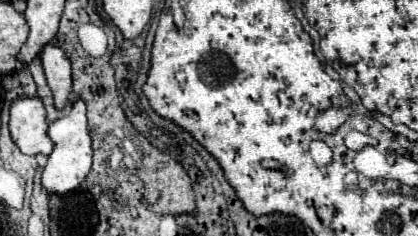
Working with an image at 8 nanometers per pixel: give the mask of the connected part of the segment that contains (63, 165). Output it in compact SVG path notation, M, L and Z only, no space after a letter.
M76 101L72 111L58 121L48 125L48 137L54 141L54 151L48 157L48 163L42 171L42 187L48 193L64 195L76 189L88 175L92 167L92 141L88 133L88 119L86 119L86 105L84 101Z

